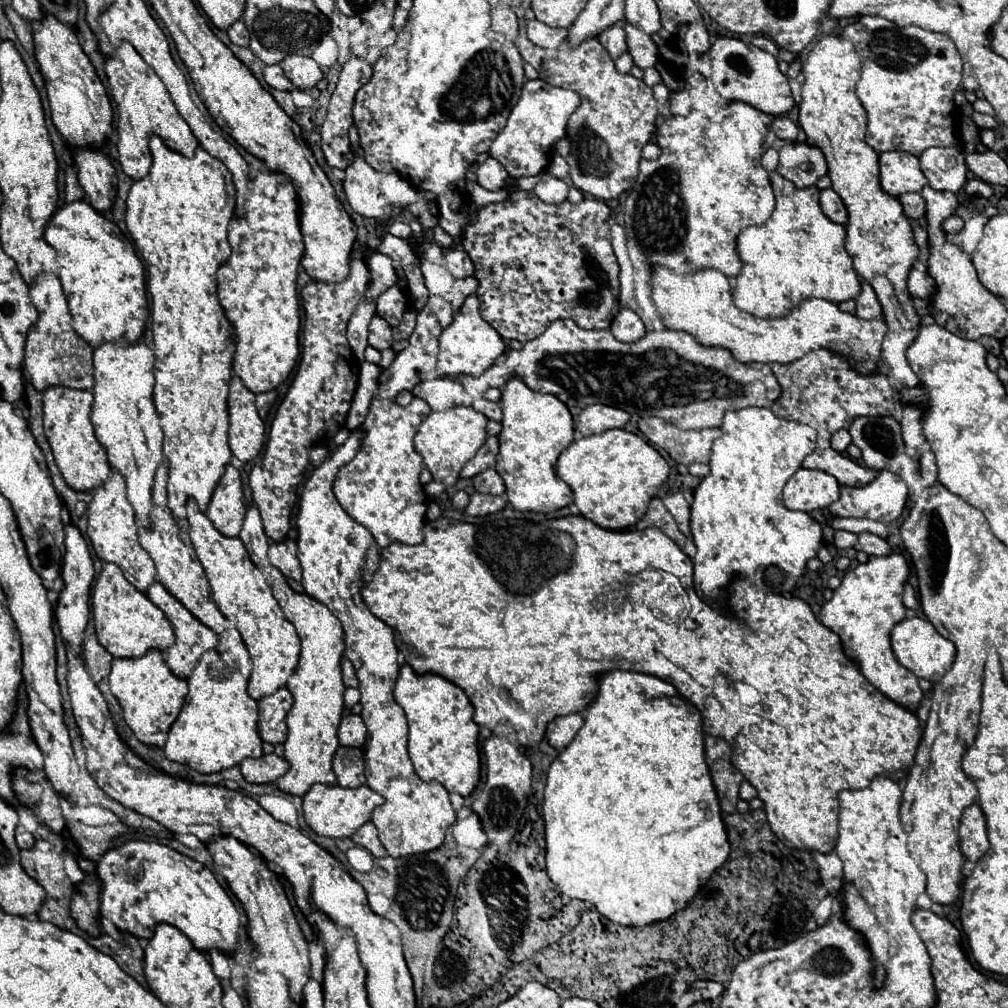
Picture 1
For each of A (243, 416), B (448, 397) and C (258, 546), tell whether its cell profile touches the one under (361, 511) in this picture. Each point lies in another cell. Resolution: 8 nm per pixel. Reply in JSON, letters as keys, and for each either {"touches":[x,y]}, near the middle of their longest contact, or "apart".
{"A":"apart","B":{"touches":[424,400]},"C":"apart"}

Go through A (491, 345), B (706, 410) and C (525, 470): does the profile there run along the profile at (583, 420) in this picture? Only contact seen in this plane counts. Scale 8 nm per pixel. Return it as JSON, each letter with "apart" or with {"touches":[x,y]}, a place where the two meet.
{"A":"apart","B":{"touches":[609,405]},"C":{"touches":[573,426]}}

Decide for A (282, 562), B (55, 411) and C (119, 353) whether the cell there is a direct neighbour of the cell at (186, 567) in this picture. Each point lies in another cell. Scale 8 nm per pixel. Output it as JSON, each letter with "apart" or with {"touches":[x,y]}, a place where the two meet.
{"A":"apart","B":"apart","C":{"touches":[151,494]}}

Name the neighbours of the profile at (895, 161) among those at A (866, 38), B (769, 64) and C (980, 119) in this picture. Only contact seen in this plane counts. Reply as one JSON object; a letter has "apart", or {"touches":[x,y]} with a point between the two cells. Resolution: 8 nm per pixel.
{"A":{"touches":[900,150]},"B":"apart","C":"apart"}

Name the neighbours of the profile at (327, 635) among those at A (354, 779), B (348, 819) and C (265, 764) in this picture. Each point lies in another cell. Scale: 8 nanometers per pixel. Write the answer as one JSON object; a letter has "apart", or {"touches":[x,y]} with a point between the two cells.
{"A":{"touches":[332,765]},"B":{"touches":[318,782]},"C":{"touches":[286,771]}}

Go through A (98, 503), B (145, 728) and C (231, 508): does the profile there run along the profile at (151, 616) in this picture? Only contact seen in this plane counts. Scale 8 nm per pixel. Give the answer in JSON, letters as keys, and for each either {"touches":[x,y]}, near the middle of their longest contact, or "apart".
{"A":{"touches":[124,576]},"B":{"touches":[139,656]},"C":"apart"}

